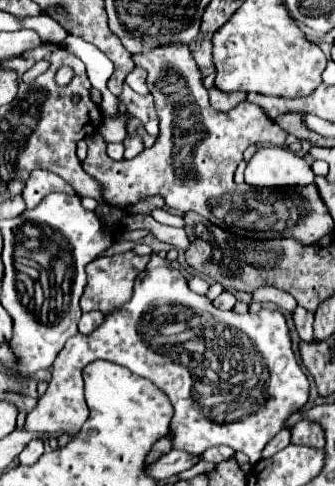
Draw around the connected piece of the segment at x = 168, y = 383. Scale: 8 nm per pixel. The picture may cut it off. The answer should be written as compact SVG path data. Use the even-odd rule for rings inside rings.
M155 267L145 269L135 279L135 291L129 303L115 309L105 317L91 335L77 333L71 337L53 363L53 377L47 393L37 401L35 409L27 415L25 431L63 431L67 435L79 433L85 417L89 415L83 397L81 371L95 359L107 359L127 367L131 373L151 379L171 401L175 415L169 423L169 435L173 449L183 449L193 455L201 455L215 445L229 445L235 451L243 451L251 465L261 459L261 449L285 427L285 419L301 409L309 399L309 381L301 371L293 353L291 331L287 319L277 309L261 309L257 313L221 311L205 295L197 295L189 289L187 279L179 269ZM179 323L187 329L179 331Z

